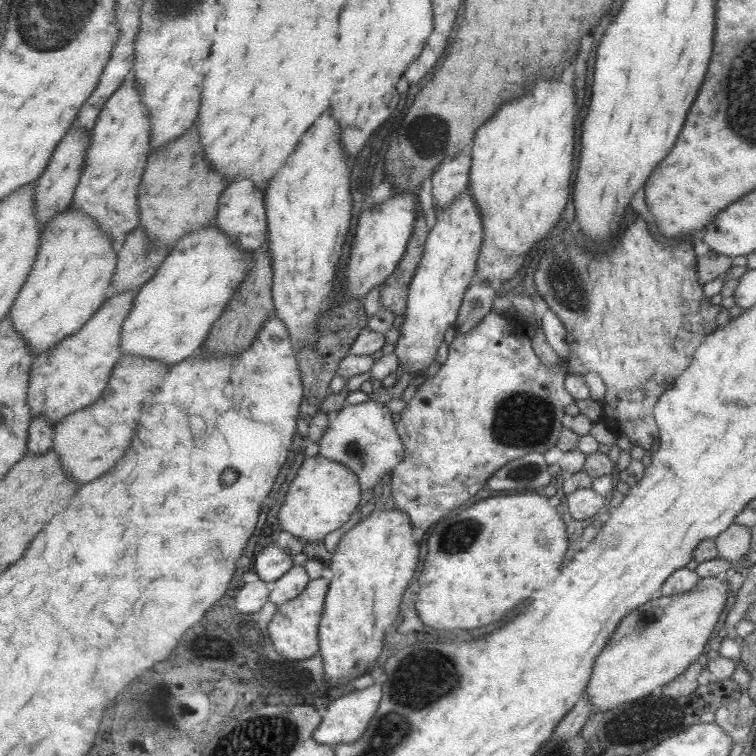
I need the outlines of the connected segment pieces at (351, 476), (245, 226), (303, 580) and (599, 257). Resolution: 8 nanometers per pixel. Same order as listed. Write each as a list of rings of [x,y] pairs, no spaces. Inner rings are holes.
[[[317,455],[305,458],[285,495],[278,522],[281,530],[301,541],[319,542],[351,520],[361,502],[360,477],[351,468]]]
[[[235,180],[221,196],[219,224],[201,228],[181,239],[163,261],[156,275],[137,291],[136,302],[127,320],[121,339],[124,355],[135,355],[162,360],[168,365],[178,365],[188,357],[199,355],[208,340],[212,327],[224,315],[233,295],[240,289],[256,261],[252,250],[257,250],[269,240],[266,193],[253,180]]]
[[[295,565],[287,575],[283,575],[272,584],[270,601],[280,607],[286,602],[297,598],[307,589],[311,579],[304,566]]]
[[[635,215],[637,220],[623,232],[619,233],[619,230],[607,250],[587,254],[575,244],[557,246],[539,259],[532,277],[539,296],[565,327],[565,339],[571,344],[565,358],[569,372],[582,376],[589,371],[601,376],[606,391],[599,402],[597,421],[615,438],[625,436],[632,446],[649,450],[659,434],[652,411],[657,396],[661,396],[661,392],[673,384],[673,378],[687,368],[693,350],[705,340],[705,335],[729,324],[732,318],[726,308],[711,304],[704,295],[702,284],[697,280],[693,242],[682,241],[665,247],[647,232],[645,221]]]

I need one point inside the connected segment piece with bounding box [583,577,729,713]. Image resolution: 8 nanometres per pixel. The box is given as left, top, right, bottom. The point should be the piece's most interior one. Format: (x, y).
(652, 644)

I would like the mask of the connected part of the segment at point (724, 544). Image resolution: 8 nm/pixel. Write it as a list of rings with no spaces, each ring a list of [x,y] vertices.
[[[731,523],[714,541],[718,556],[734,564],[750,549],[750,528]]]

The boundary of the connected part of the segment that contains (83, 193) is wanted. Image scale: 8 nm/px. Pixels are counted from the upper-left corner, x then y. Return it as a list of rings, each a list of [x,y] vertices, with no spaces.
[[[134,77],[125,81],[108,100],[91,134],[85,172],[74,204],[93,217],[119,248],[131,232],[141,226],[140,188],[152,153],[151,115]]]

